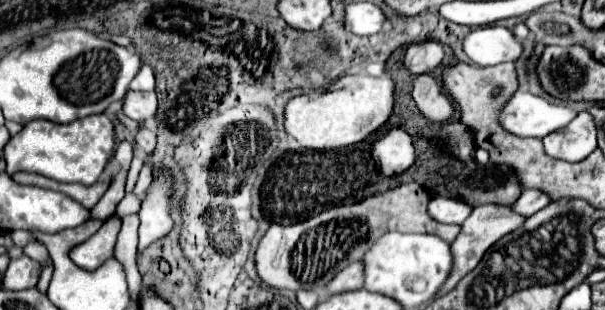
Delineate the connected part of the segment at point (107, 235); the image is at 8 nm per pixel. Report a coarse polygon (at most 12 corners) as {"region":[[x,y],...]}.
{"region":[[107,220],[69,257],[79,268],[99,268],[113,256],[121,220]]}

